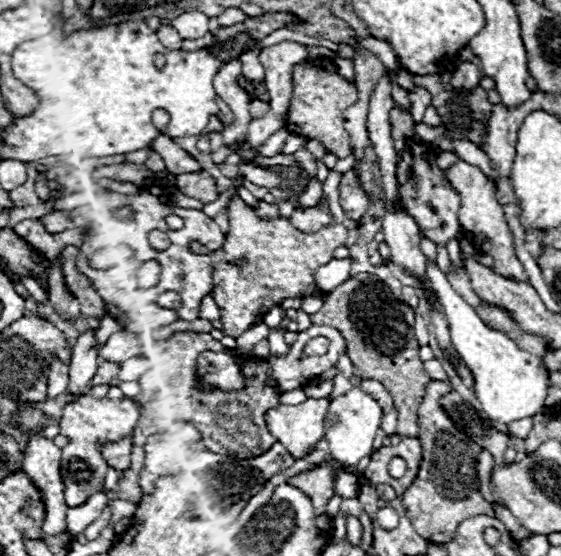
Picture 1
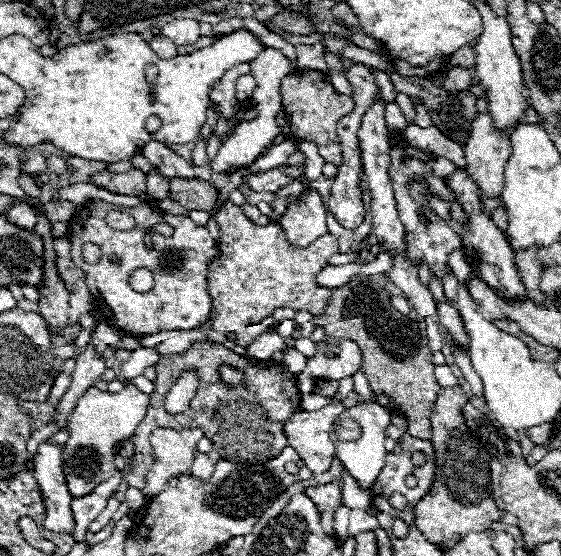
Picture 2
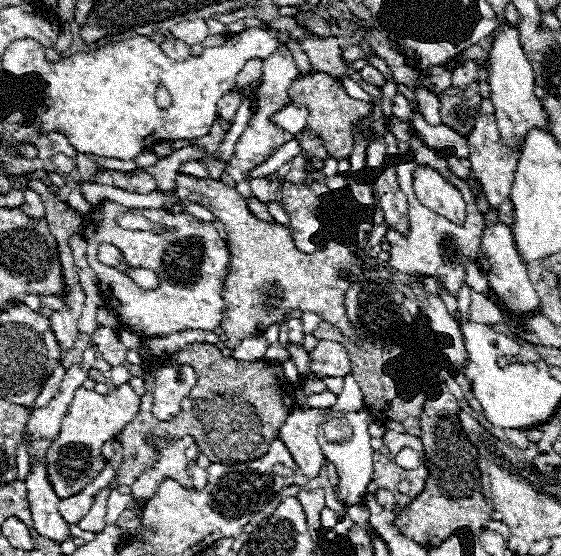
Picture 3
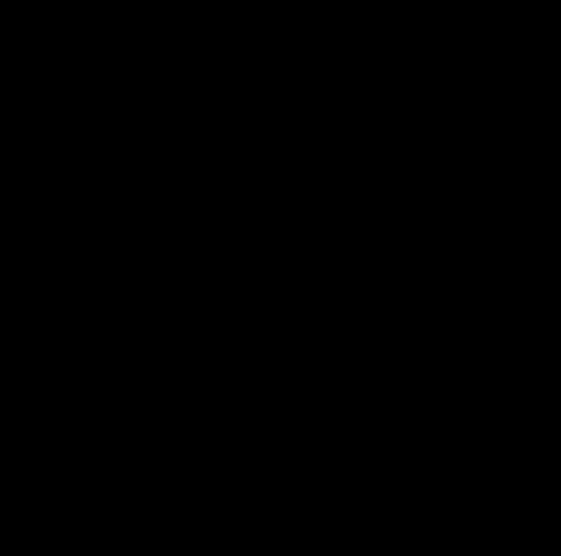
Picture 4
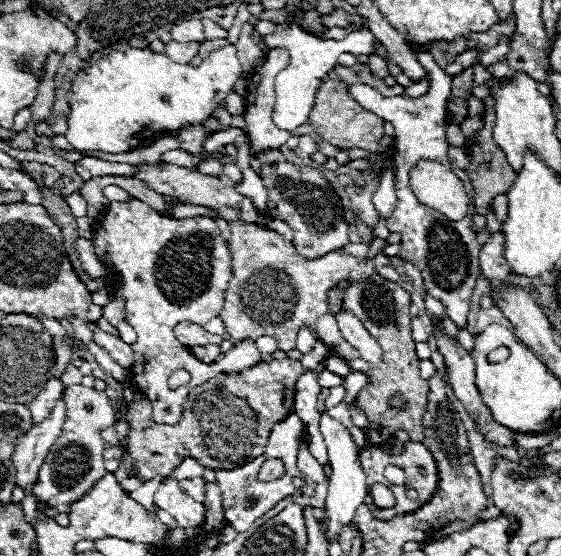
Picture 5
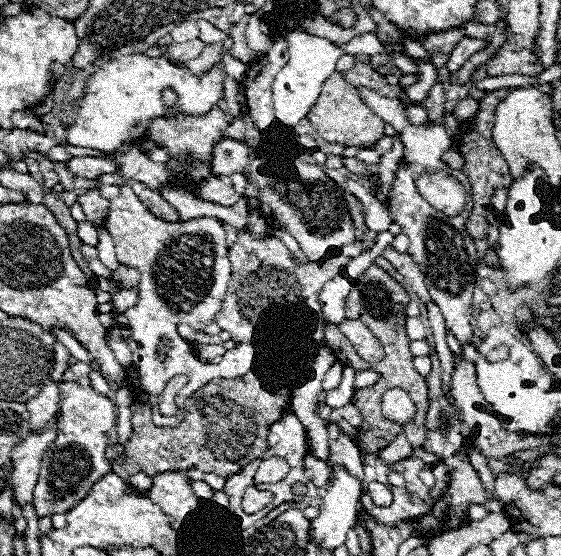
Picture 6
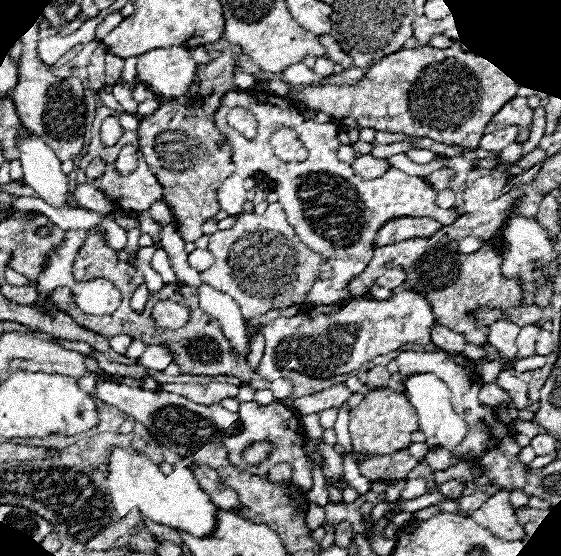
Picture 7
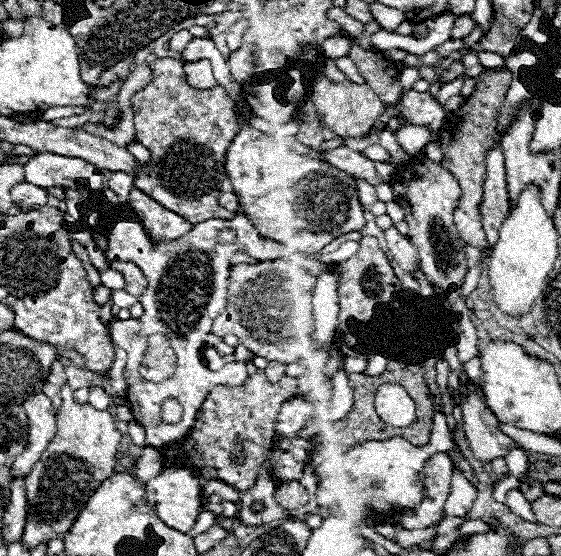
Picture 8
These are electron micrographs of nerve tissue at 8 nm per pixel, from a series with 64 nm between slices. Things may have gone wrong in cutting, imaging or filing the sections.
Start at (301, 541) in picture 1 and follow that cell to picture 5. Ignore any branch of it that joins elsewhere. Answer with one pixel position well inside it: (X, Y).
(276, 554)

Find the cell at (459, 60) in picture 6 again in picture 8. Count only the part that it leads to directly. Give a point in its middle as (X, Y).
(464, 26)

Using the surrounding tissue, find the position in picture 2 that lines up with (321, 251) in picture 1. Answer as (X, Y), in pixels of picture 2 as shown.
(314, 259)

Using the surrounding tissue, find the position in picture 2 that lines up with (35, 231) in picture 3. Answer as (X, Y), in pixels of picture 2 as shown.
(25, 231)

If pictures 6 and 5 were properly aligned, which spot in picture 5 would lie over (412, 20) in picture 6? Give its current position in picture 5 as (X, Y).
(412, 20)

